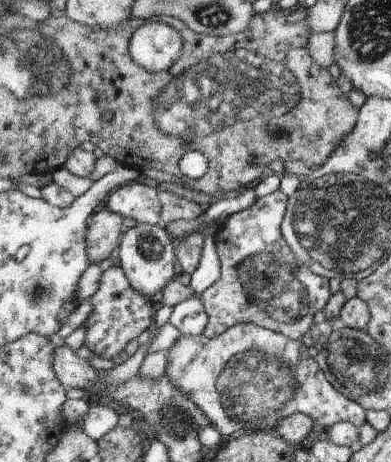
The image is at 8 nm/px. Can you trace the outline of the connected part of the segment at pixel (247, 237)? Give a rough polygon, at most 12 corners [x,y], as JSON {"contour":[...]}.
{"contour":[[276,190],[214,235],[202,336],[253,323],[293,340],[329,279],[285,241]]}

